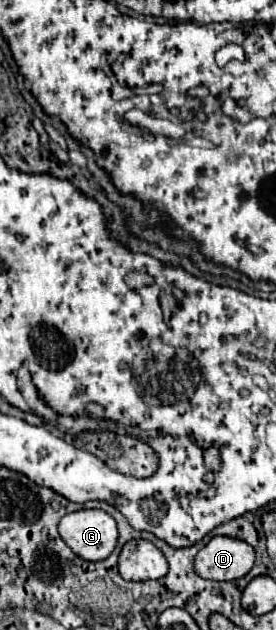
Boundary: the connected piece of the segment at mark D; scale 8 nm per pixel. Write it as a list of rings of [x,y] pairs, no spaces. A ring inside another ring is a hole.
[[[215,536],[195,556],[195,572],[207,580],[243,578],[255,562],[255,550],[237,538]]]

